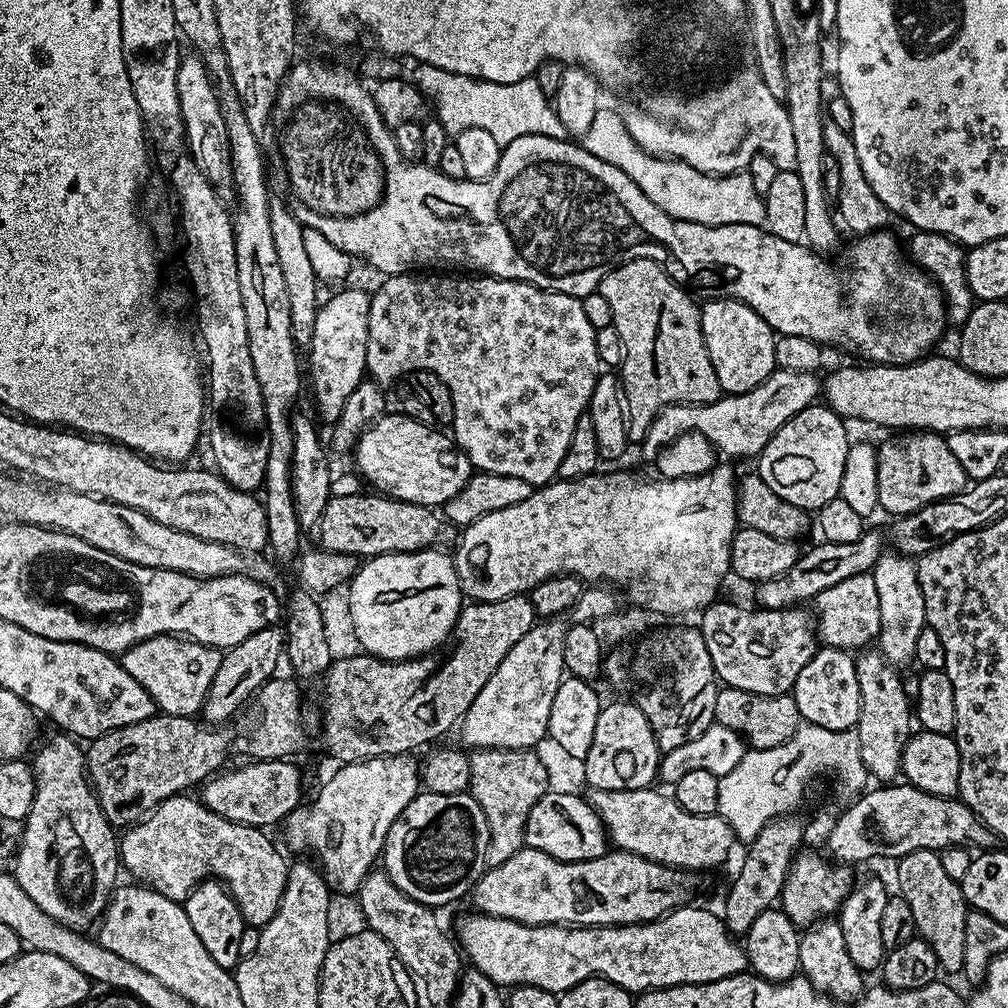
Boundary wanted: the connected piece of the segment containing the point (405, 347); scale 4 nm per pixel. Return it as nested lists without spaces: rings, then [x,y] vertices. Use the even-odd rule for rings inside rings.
[[[405,274],[390,276],[384,285],[370,296],[370,314],[368,315],[368,367],[367,375],[375,383],[388,386],[391,380],[400,375],[413,372],[429,372],[438,374],[446,386],[450,386],[450,398],[454,402],[454,414],[450,421],[451,435],[457,446],[470,458],[473,469],[477,473],[506,474],[510,478],[522,478],[522,482],[533,486],[543,486],[557,479],[556,471],[562,466],[562,457],[566,454],[566,446],[570,446],[570,438],[574,438],[574,426],[578,426],[578,418],[586,415],[588,403],[594,394],[596,380],[602,375],[600,368],[600,348],[596,345],[596,328],[584,309],[585,301],[578,296],[551,292],[521,280],[499,280],[497,276],[483,274],[448,274],[452,276],[424,276],[428,274]]]

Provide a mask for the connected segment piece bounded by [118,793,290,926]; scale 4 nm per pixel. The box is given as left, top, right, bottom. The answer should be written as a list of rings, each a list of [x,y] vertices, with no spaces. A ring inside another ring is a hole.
[[[180,793],[164,799],[149,815],[142,819],[139,823],[133,824],[126,828],[119,839],[121,865],[126,872],[130,872],[133,879],[142,883],[145,887],[153,888],[156,892],[162,894],[163,897],[170,898],[171,901],[178,901],[184,903],[188,900],[190,894],[197,887],[197,885],[204,883],[209,877],[215,878],[219,883],[223,884],[225,888],[231,892],[232,897],[236,899],[236,904],[240,907],[240,913],[244,916],[244,923],[248,926],[263,926],[266,922],[270,922],[270,918],[274,918],[274,914],[278,910],[278,906],[282,902],[282,896],[286,890],[286,882],[288,881],[288,870],[290,867],[290,860],[287,860],[282,853],[276,849],[276,844],[267,836],[267,831],[264,828],[255,828],[252,824],[239,824],[233,820],[228,820],[225,816],[214,814],[214,810],[210,810],[197,797],[191,797],[187,793]]]

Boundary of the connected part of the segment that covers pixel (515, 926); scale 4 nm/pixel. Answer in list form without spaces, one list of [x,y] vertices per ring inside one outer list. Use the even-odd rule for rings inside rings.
[[[685,906],[674,908],[657,920],[644,924],[613,924],[611,926],[569,926],[567,924],[523,924],[497,916],[471,914],[460,924],[458,944],[475,971],[486,974],[497,986],[538,986],[557,994],[569,992],[578,982],[601,976],[622,986],[627,992],[639,994],[653,988],[673,988],[679,984],[707,986],[722,978],[749,971],[748,954],[743,943],[729,932],[719,915],[708,908]]]

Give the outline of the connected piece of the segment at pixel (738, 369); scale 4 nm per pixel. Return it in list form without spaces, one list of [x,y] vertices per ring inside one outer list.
[[[712,298],[708,305],[705,303],[701,307],[700,321],[714,374],[718,374],[721,393],[740,396],[766,382],[766,378],[777,371],[774,358],[777,333],[750,306],[731,298]]]

